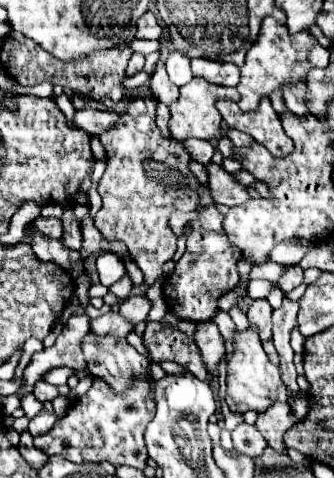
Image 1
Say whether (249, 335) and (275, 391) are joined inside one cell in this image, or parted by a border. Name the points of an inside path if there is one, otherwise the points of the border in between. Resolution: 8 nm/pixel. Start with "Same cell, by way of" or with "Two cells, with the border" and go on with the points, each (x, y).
Same cell, by way of (268, 383)

